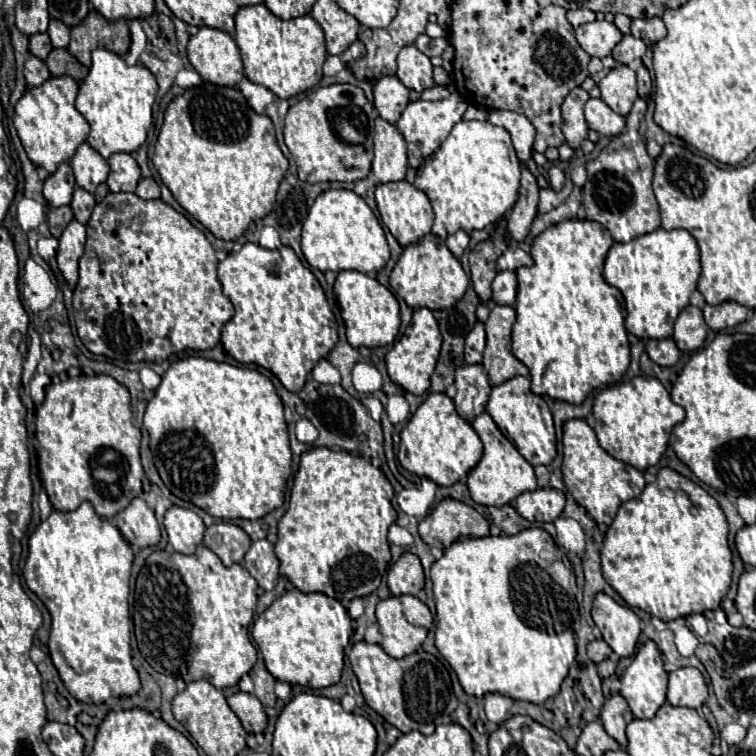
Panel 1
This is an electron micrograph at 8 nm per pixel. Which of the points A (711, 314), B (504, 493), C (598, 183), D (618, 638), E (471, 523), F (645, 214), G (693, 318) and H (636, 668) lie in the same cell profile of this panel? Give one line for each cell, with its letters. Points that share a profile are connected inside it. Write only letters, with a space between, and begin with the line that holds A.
A
B
C F
D
E
G
H

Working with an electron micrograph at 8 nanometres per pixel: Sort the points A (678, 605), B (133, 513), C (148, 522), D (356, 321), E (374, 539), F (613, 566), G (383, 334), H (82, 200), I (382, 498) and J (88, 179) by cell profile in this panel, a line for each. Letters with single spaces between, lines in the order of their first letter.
A F
B C
D G
E I
H
J

